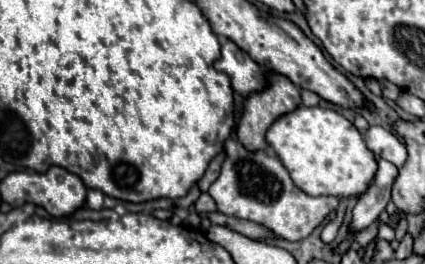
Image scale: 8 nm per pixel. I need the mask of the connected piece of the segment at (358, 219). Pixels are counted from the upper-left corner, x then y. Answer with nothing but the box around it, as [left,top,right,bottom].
[350,159,398,231]

